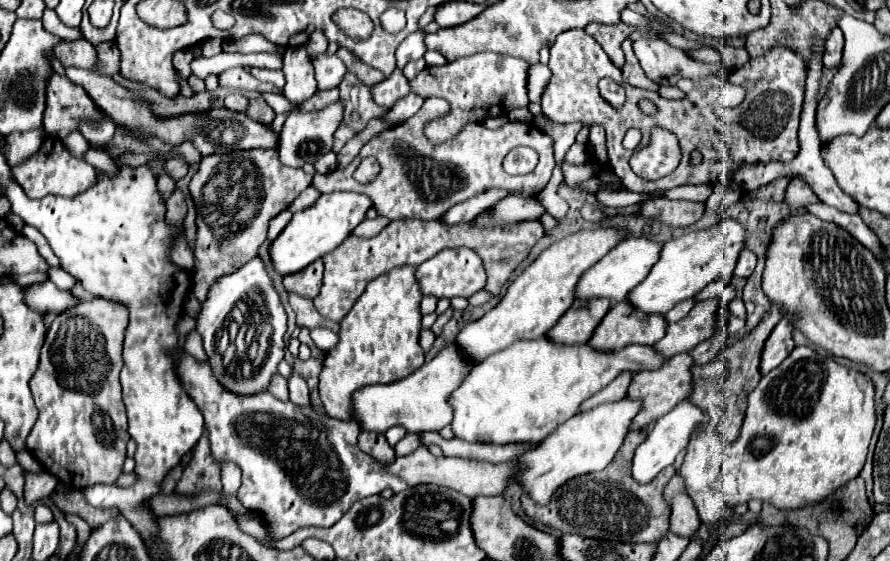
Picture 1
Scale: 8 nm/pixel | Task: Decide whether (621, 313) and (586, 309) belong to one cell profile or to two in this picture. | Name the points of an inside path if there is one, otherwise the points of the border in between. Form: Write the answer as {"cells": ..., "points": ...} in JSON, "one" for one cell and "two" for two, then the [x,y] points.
{"cells":"two","points":[[587,343],[591,339],[595,328],[601,323],[601,320],[603,320],[613,304]]}

